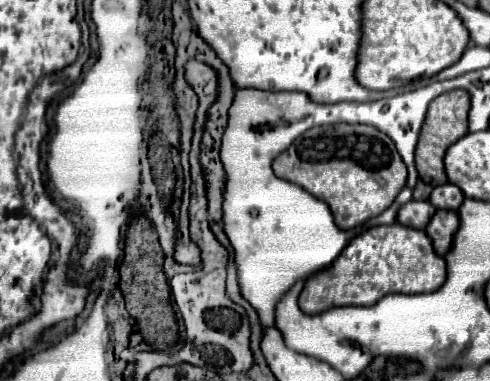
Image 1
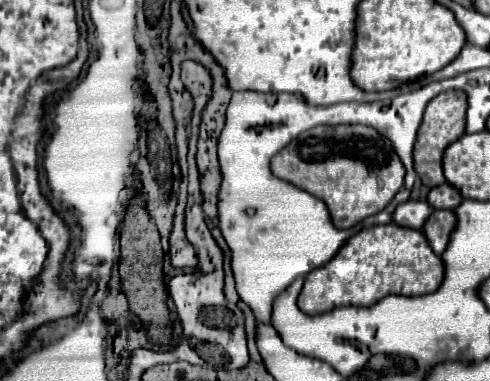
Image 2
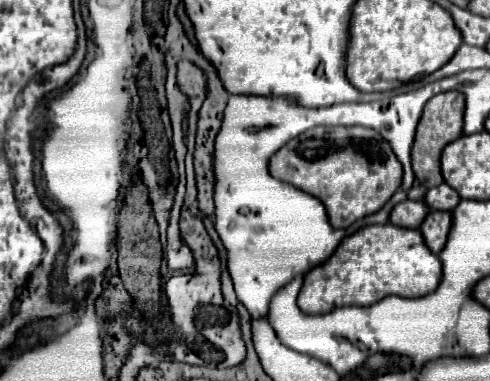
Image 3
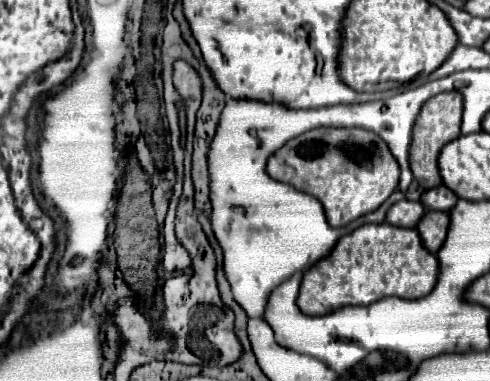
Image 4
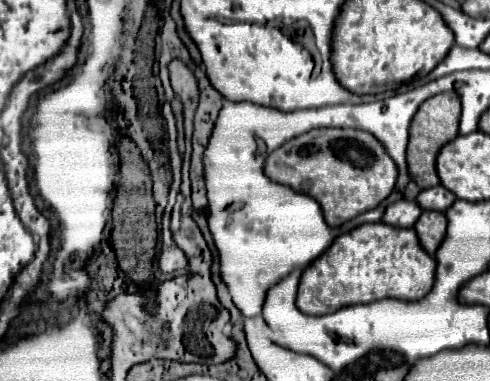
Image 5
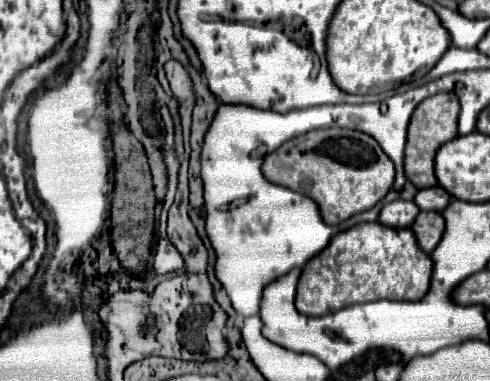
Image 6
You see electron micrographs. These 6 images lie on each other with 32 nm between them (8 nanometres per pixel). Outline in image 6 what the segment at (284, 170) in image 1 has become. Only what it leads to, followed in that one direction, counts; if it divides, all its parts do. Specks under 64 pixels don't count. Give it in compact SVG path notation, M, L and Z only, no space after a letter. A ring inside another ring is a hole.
M320 128L296 136L266 156L262 172L270 182L310 196L330 226L374 208L392 190L396 176L394 164L380 144L350 128Z

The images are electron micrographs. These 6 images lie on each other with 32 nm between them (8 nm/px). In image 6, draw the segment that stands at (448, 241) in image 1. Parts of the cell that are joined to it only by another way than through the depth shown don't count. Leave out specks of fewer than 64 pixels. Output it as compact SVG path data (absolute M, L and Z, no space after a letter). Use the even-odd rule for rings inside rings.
M420 212L418 214L416 228L412 224L412 232L416 234L416 240L424 252L428 252L428 254L434 252L440 238L444 236L444 226L446 226L446 222L440 212Z

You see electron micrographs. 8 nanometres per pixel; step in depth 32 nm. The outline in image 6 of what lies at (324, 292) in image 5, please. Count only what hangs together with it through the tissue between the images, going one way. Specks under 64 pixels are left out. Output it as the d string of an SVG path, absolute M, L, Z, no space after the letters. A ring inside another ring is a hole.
M380 222L358 224L334 236L332 244L304 266L296 308L306 316L324 316L352 304L374 300L420 300L430 290L432 260L420 250L410 228L388 228Z

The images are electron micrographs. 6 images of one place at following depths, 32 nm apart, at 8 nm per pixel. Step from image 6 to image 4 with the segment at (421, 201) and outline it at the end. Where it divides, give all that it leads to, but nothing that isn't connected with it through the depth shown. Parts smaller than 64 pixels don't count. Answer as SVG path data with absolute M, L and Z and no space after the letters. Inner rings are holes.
M438 186L438 188L432 188L432 190L426 190L420 198L420 202L428 208L428 210L446 210L450 212L450 208L456 206L458 202L458 196L448 188L448 186Z

